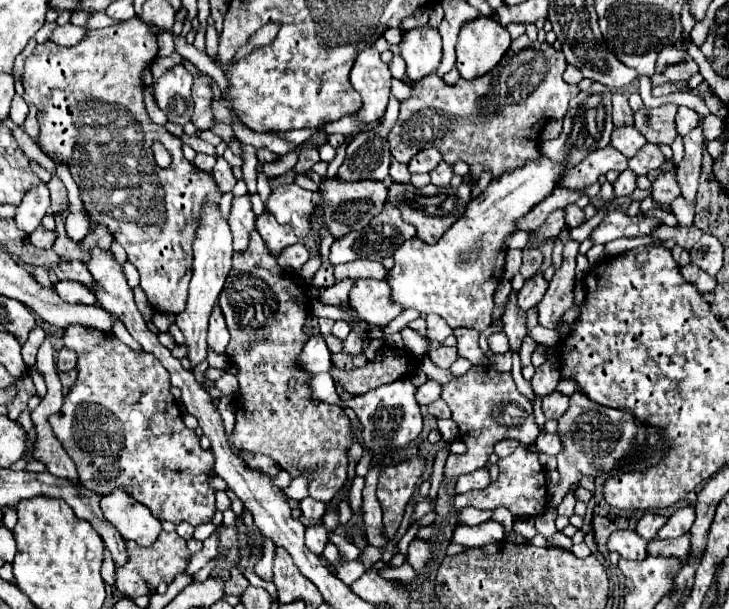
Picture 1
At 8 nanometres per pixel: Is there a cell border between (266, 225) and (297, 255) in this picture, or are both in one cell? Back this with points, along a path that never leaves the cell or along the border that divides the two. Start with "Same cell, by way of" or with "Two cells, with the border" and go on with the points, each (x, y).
Two cells, with the border (277, 257), (281, 254), (281, 251), (284, 248), (287, 248), (288, 246), (291, 246), (292, 244), (295, 244), (299, 241)

